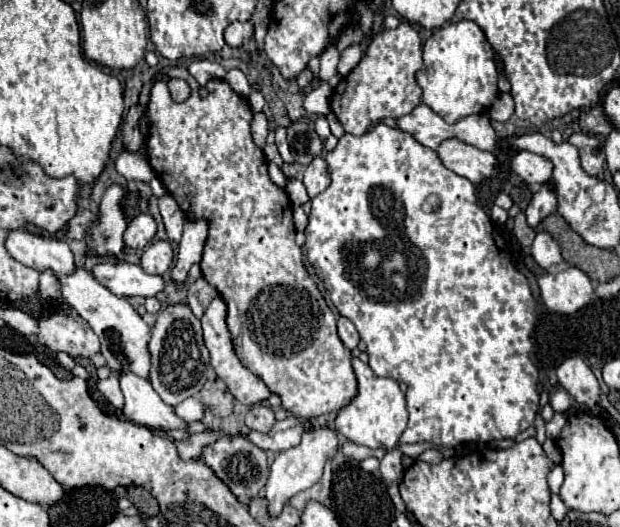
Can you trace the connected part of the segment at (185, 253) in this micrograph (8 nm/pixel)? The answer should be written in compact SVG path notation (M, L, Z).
M190 218L184 224L184 234L178 244L176 268L172 270L172 278L176 282L184 282L192 264L200 263L204 244L208 238L208 226L204 218Z

